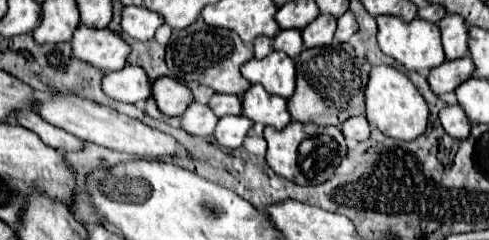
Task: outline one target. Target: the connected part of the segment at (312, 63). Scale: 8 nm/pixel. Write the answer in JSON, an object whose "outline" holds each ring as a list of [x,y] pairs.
{"outline":[[[333,42],[323,48],[305,48],[297,60],[297,86],[295,94],[287,100],[289,114],[295,122],[301,124],[321,124],[321,126],[339,126],[351,116],[359,116],[365,112],[365,84],[367,84],[367,68],[365,58],[357,56],[351,44]]]}

